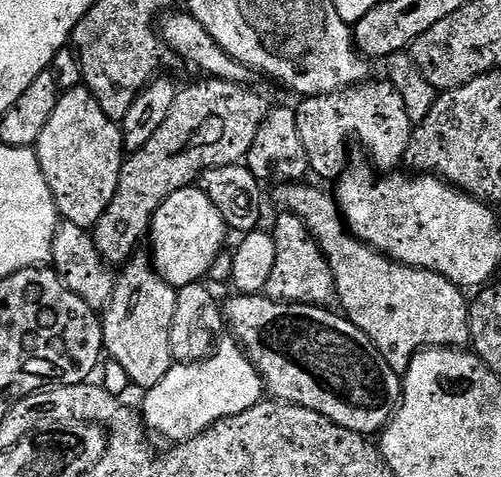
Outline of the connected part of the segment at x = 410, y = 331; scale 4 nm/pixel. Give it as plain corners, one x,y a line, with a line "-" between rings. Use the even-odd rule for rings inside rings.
297,181
277,186
276,203
287,214
298,216
306,229
310,229
334,273
339,310
374,341
390,369
398,373
407,371
413,355
425,347
467,348
470,303
467,298
464,300
465,292
438,273
394,263
357,239
348,230
335,198
306,184

